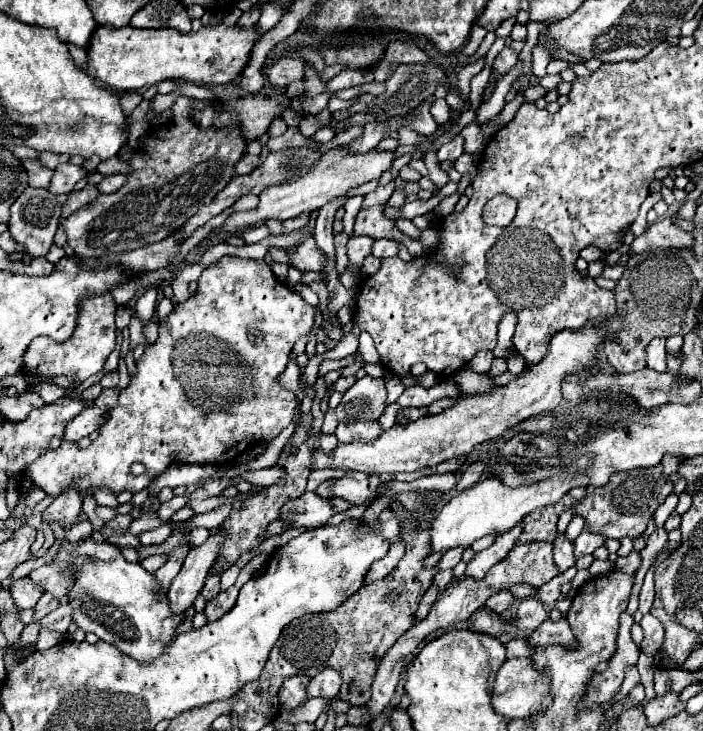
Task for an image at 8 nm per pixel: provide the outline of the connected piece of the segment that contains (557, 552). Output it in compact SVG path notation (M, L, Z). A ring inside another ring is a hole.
M560 533L554 541L554 563L558 565L560 571L566 571L570 567L574 567L576 559L574 559L574 553L572 553L572 543L564 537L564 533Z

